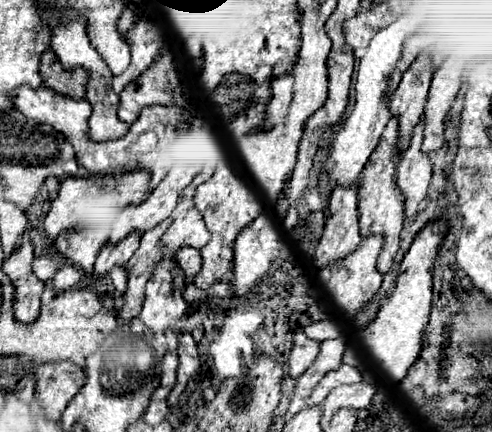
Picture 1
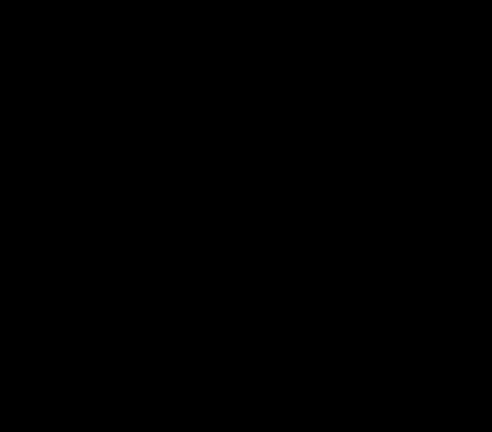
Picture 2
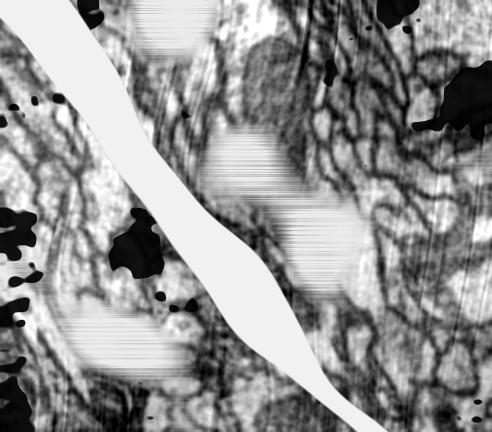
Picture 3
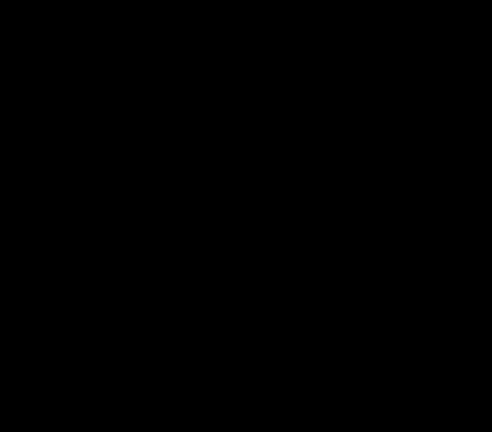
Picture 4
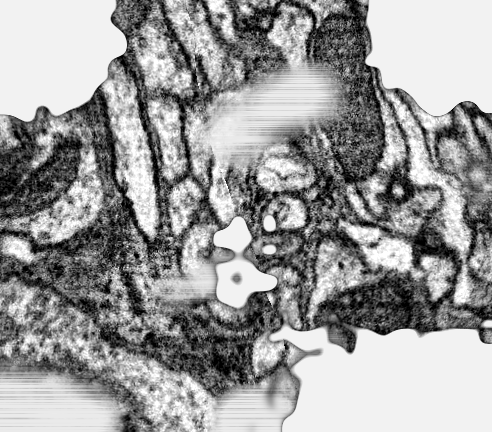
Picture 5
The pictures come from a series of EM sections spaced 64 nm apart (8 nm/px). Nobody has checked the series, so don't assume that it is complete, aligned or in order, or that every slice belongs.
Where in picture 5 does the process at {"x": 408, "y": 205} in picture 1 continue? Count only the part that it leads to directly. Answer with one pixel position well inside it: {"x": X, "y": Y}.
{"x": 186, "y": 198}

